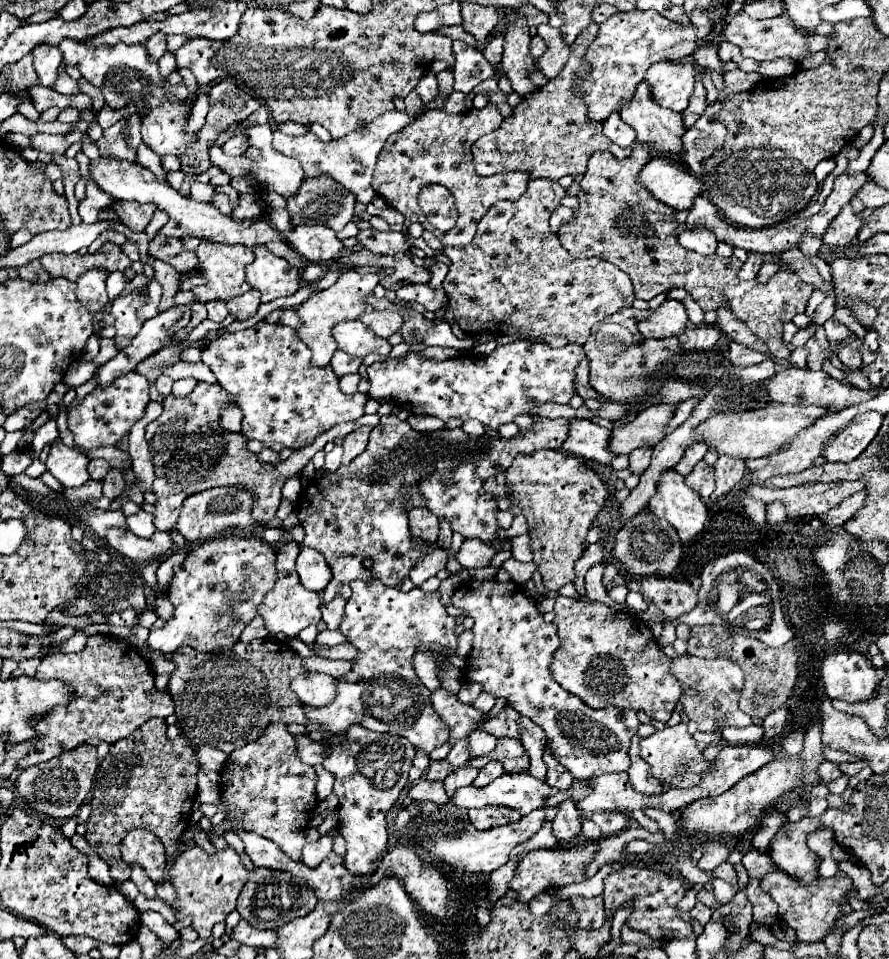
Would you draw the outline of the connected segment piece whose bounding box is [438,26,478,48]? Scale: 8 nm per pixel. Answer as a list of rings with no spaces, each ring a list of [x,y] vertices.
[[[452,26],[452,28],[442,28],[442,30],[438,30],[440,34],[444,34],[444,36],[448,36],[448,38],[452,38],[452,40],[462,40],[464,44],[468,44],[468,46],[474,46],[476,48],[476,38],[472,38],[468,32],[464,32],[464,28],[462,26]]]

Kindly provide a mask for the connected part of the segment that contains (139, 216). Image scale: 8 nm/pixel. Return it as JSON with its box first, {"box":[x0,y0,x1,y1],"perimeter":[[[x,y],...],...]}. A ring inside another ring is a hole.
{"box":[112,202,156,232],"perimeter":[[[116,202],[112,204],[112,210],[122,218],[122,222],[132,232],[142,232],[148,222],[148,214],[156,210],[154,204],[136,204],[136,202]]]}

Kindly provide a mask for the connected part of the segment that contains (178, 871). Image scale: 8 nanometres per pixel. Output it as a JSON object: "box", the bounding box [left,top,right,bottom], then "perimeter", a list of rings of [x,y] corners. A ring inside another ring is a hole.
{"box":[168,844,248,938],"perimeter":[[[190,844],[176,856],[172,868],[168,870],[168,880],[178,894],[174,914],[178,918],[190,916],[192,928],[200,934],[200,938],[210,938],[214,924],[224,922],[226,916],[236,908],[236,898],[248,880],[248,872],[232,848],[222,850],[216,856],[208,856],[200,846]]]}

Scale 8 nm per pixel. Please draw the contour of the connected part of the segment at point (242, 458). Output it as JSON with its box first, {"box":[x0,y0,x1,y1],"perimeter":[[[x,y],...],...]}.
{"box":[146,384,380,530],"perimeter":[[[198,384],[196,390],[186,398],[174,398],[166,396],[162,406],[164,412],[160,418],[150,422],[146,426],[146,442],[150,448],[150,454],[154,458],[154,494],[156,494],[156,512],[154,512],[154,526],[156,530],[172,530],[178,516],[182,502],[202,490],[216,488],[216,486],[244,486],[250,494],[254,494],[258,500],[252,504],[252,516],[260,524],[268,524],[280,506],[282,500],[282,486],[284,482],[295,476],[312,460],[318,450],[326,446],[326,442],[332,442],[336,438],[344,438],[350,432],[358,430],[362,424],[374,428],[380,422],[380,414],[362,416],[356,422],[344,422],[328,432],[320,434],[314,444],[294,450],[289,459],[278,461],[276,464],[258,462],[256,454],[246,450],[246,438],[240,432],[222,432],[218,420],[224,406],[234,396],[230,396],[220,384]]]}

